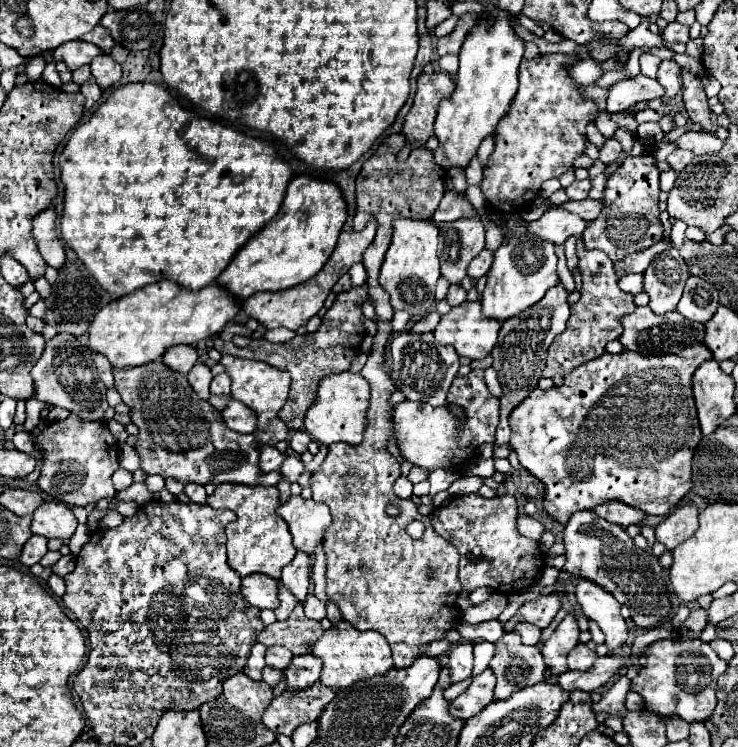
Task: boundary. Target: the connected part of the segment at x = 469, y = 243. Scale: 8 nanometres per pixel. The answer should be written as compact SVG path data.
M480 217L442 223L438 247L442 277L448 283L460 283L466 277L466 267L484 249L484 233Z

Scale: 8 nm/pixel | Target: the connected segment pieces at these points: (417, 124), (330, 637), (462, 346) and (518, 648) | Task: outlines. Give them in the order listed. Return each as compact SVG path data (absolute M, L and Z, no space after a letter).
M444 71L422 73L418 77L418 91L414 95L412 107L404 119L402 133L410 147L422 147L434 133L434 119L440 99L454 91L454 81Z
M340 621L332 629L324 631L322 639L316 641L312 655L322 659L320 681L322 681L322 685L332 687L332 689L346 689L362 679L386 675L394 667L390 647L388 647L388 641L384 639L384 635L380 635L378 631L358 631L346 621Z
M466 301L442 315L434 329L436 343L452 345L460 357L484 359L498 339L500 323L486 319L478 301Z
M504 633L496 643L496 653L490 661L496 673L496 699L506 699L510 693L544 681L544 657L534 645L524 645L518 633Z

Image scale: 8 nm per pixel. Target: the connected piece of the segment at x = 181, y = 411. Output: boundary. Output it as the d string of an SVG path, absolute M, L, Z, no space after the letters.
M160 359L158 363L146 363L146 367L134 367L130 371L114 371L116 391L130 407L132 423L140 429L136 451L142 459L142 471L146 475L162 475L164 479L176 479L180 483L242 483L262 485L264 473L260 471L260 449L254 435L234 433L226 427L222 413L208 401L200 401L188 379L174 375Z

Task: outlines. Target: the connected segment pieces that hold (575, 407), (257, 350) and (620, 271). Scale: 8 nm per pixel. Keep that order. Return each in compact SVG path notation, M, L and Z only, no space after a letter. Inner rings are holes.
M706 345L686 347L678 355L642 355L642 353L638 355L636 351L624 351L618 355L604 353L602 357L592 359L590 363L584 363L582 367L574 369L570 375L564 375L562 387L552 387L550 391L534 389L518 407L514 407L514 411L510 413L510 427L512 427L510 445L514 447L520 465L546 485L544 511L548 515L552 515L556 521L560 521L562 525L566 525L566 521L570 519L572 513L582 511L582 509L594 509L598 503L618 499L618 501L624 501L626 505L642 509L644 513L650 513L650 515L668 515L678 505L678 501L692 489L690 463L692 463L694 449L702 439L702 431L700 431L698 417L696 417L696 405L694 405L694 397L692 397L692 371L698 367L698 363L702 363L710 357L712 355Z
M368 283L360 285L360 287L352 287L350 291L344 291L336 297L336 301L332 303L332 307L328 309L328 313L322 319L322 325L316 333L308 333L308 335L296 335L292 341L288 343L268 343L266 339L254 339L248 347L236 347L234 343L222 341L222 339L214 339L214 347L220 353L230 353L230 355L240 355L240 357L248 357L248 359L262 359L264 363L278 367L282 371L288 371L292 377L292 385L290 385L290 397L286 401L286 405L278 411L278 417L290 427L290 429L300 429L302 427L302 419L306 413L306 407L310 407L310 403L314 401L314 391L318 387L318 381L324 375L330 373L340 373L346 371L350 367L352 357L360 351L360 343L366 337L366 327L362 323L362 305L364 303L372 303L368 297Z
M660 241L660 243L656 243L654 247L650 247L650 249L642 251L642 253L634 253L634 255L628 255L626 259L622 259L622 261L616 261L614 263L616 275L622 277L624 273L644 273L646 267L648 267L648 263L652 261L652 257L658 255L658 253L662 253L668 247L670 245L666 241Z

